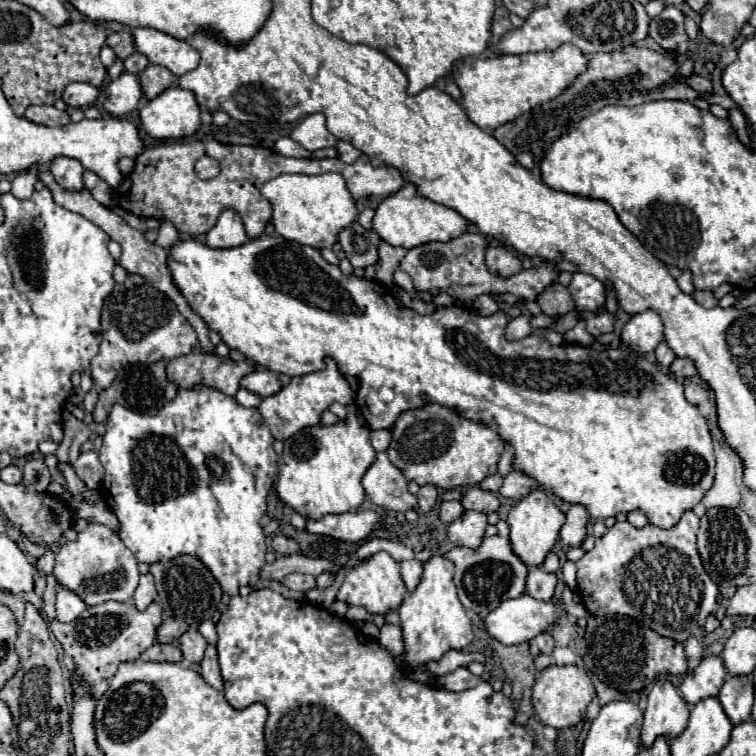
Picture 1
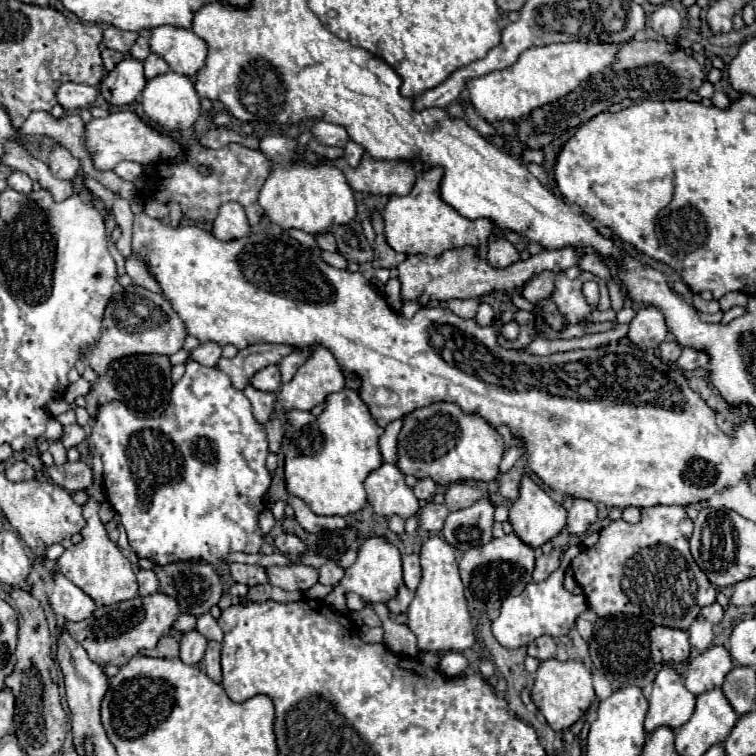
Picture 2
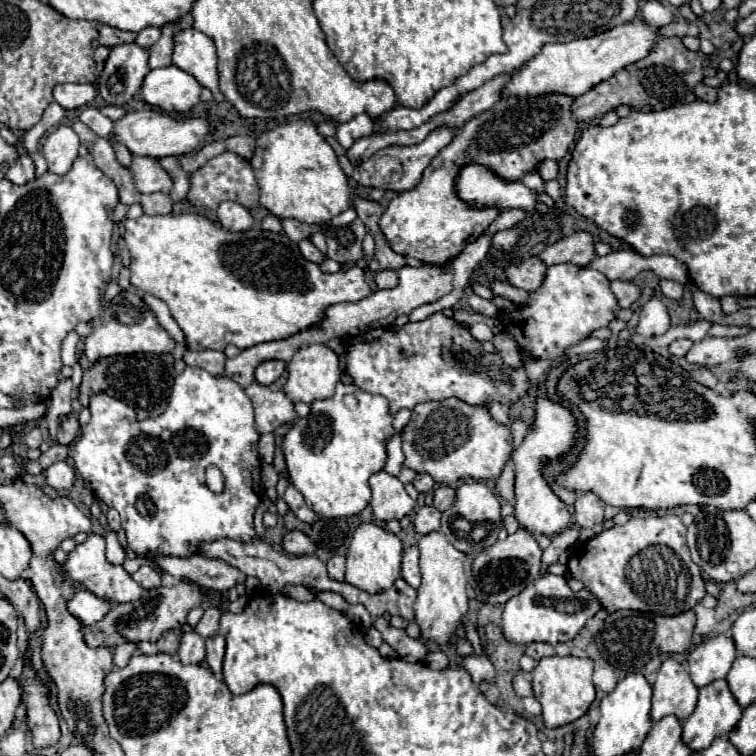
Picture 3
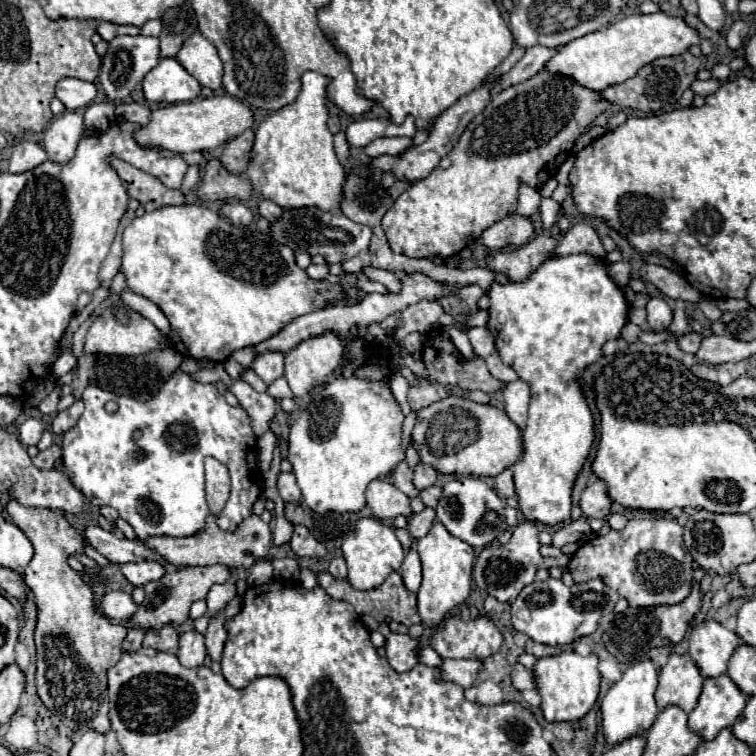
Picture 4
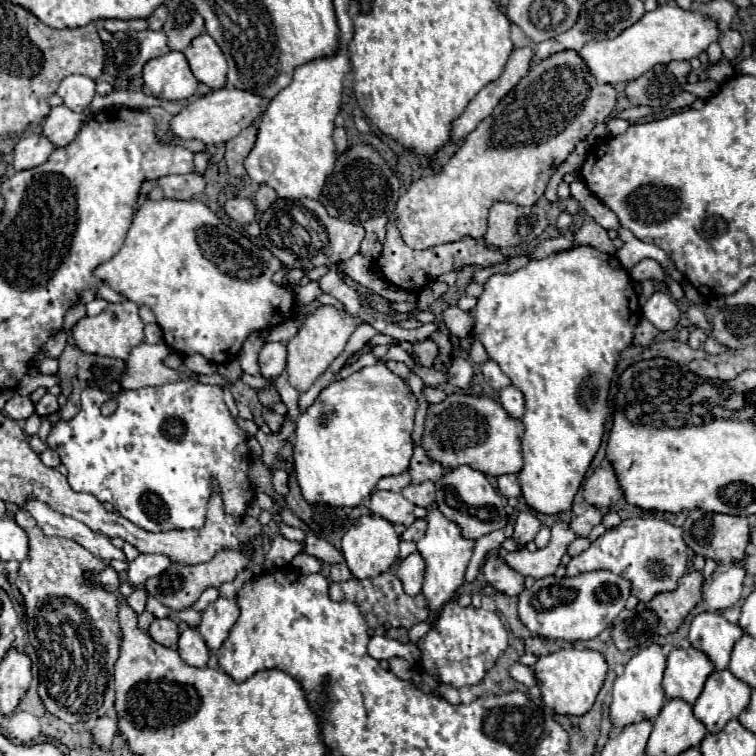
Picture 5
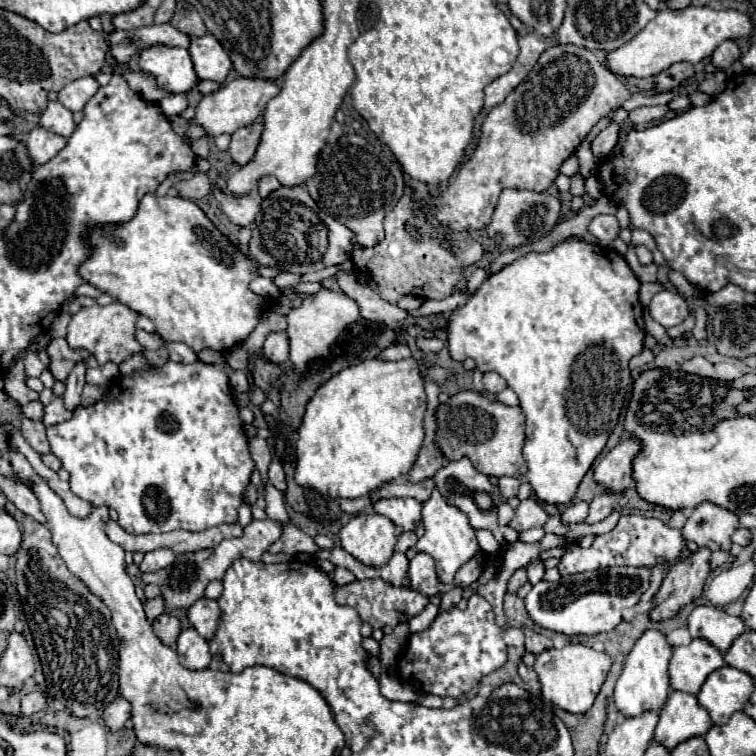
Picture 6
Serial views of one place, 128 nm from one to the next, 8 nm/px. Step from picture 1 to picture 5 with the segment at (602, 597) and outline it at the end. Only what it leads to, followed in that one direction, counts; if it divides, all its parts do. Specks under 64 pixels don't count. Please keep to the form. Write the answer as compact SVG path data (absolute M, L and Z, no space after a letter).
M630 518L618 528L606 530L592 546L574 556L566 566L566 576L578 576L592 570L612 570L628 582L634 582L634 596L640 602L652 600L660 592L672 592L678 588L678 580L686 574L688 546L682 540L682 528L658 518Z

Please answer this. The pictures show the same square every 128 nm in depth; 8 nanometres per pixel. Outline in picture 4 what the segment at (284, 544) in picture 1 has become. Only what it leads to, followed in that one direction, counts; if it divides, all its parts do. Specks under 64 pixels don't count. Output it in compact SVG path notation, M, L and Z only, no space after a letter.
M294 526L290 548L296 556L326 556L326 548L304 526Z

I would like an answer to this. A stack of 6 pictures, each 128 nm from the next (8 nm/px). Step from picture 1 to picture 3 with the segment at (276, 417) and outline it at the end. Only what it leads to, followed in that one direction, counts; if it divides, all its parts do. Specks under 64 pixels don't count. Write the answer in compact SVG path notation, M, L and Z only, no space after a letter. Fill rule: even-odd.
M312 344L308 348L300 348L296 356L288 362L288 382L284 384L284 394L294 402L312 404L314 400L322 400L334 394L334 386L340 382L340 362L338 356L324 344ZM272 432L260 435L258 450L260 450L262 462L264 462L264 464L272 464L275 455L275 438Z

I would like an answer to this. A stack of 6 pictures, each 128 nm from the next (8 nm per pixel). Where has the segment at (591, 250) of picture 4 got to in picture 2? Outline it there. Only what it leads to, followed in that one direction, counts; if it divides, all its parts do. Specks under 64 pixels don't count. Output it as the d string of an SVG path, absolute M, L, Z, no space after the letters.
M458 246L458 248L452 248L452 250L446 250L442 252L440 256L424 256L424 254L412 254L408 256L400 266L398 266L398 278L402 282L402 298L404 302L406 300L420 300L420 298L436 298L436 300L452 300L452 298L474 298L474 296L486 296L486 294L492 294L492 290L496 292L512 292L512 290L520 290L530 278L534 278L536 274L544 272L544 270L550 270L550 272L564 272L568 270L570 266L576 266L580 260L580 256L576 254L574 248L560 248L560 250L542 250L538 256L532 256L528 260L520 260L504 270L496 270L496 268L490 268L490 264L486 260L480 258L478 254L478 248L476 246Z

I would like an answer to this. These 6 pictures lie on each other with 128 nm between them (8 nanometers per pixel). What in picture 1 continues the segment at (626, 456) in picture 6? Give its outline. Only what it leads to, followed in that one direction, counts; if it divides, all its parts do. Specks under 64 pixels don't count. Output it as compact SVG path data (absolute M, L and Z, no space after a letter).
M572 504L566 512L566 522L560 530L560 540L566 546L580 546L586 538L586 524L588 524L588 510L580 504Z

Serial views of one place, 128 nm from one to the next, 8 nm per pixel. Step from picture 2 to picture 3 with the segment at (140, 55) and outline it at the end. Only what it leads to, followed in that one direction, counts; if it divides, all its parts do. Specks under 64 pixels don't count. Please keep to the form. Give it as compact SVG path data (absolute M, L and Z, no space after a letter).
M144 28L138 36L136 36L136 44L142 48L150 48L156 40L160 38L160 28Z

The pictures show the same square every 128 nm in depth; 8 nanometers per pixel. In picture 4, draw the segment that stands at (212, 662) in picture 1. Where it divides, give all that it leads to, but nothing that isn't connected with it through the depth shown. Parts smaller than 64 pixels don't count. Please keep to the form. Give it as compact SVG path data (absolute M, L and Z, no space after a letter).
M234 598L222 612L214 614L204 638L206 638L206 652L212 658L212 662L218 662L222 658L222 650L224 650L224 642L226 642L226 630L224 630L224 620L232 618L236 612L240 612L240 598Z

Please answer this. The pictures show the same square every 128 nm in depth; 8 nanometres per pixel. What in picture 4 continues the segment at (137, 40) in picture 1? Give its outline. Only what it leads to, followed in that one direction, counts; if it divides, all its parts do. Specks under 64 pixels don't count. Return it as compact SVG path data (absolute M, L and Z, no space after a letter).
M200 32L188 36L176 54L176 60L206 88L220 92L222 88L222 60L210 40Z

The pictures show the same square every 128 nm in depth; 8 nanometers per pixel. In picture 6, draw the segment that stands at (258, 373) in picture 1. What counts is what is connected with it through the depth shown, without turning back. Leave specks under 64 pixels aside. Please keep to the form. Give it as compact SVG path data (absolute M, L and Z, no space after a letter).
M272 332L264 342L262 356L272 364L284 364L288 360L288 336L286 336L286 332Z

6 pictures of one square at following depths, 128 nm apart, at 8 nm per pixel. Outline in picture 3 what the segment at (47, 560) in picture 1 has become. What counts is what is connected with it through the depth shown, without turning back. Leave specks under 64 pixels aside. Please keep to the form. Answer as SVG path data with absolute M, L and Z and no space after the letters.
M78 588L74 596L68 600L68 612L76 616L82 624L96 624L96 620L102 620L106 612L112 608L110 604L104 604L104 600L96 600L92 592L84 592Z

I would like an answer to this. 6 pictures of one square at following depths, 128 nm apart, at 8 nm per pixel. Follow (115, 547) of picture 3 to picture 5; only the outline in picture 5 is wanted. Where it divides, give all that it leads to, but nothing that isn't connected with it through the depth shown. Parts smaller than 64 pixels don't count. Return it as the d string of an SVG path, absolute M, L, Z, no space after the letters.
M140 554L136 560L128 562L128 582L132 586L140 586L148 578L162 574L168 566L170 566L170 560L166 556Z

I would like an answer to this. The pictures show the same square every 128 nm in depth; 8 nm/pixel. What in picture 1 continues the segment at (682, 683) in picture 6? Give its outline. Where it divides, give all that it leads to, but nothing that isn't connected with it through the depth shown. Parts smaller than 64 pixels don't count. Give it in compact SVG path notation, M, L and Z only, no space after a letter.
M658 678L648 694L640 744L650 748L658 736L680 736L688 724L688 714L690 708L678 690L666 678Z

